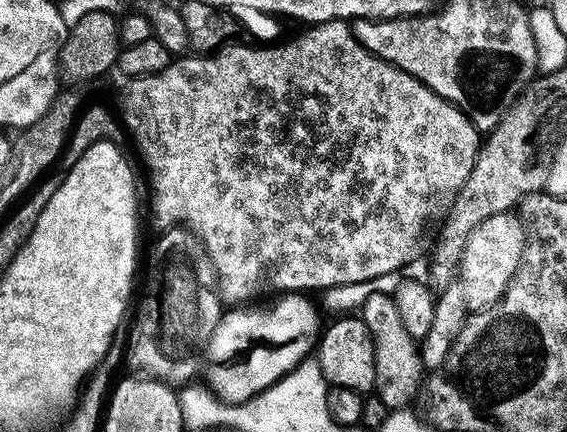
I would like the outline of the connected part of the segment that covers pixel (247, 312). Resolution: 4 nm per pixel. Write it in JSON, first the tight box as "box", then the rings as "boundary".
{"box":[204,295,320,405],"boundary":[[[286,295],[281,299],[275,300],[275,303],[271,309],[254,309],[258,307],[234,307],[229,310],[223,316],[221,323],[216,327],[216,335],[212,339],[208,350],[209,360],[214,360],[216,364],[205,370],[204,377],[207,377],[210,382],[208,382],[209,388],[212,390],[215,397],[220,401],[225,401],[228,405],[243,405],[246,401],[250,401],[254,397],[258,397],[264,391],[268,391],[276,383],[280,383],[283,379],[288,376],[289,373],[294,372],[295,369],[299,369],[302,366],[303,361],[307,360],[315,352],[316,346],[320,340],[320,328],[318,329],[318,313],[314,310],[314,305],[309,296],[306,295]]]}

